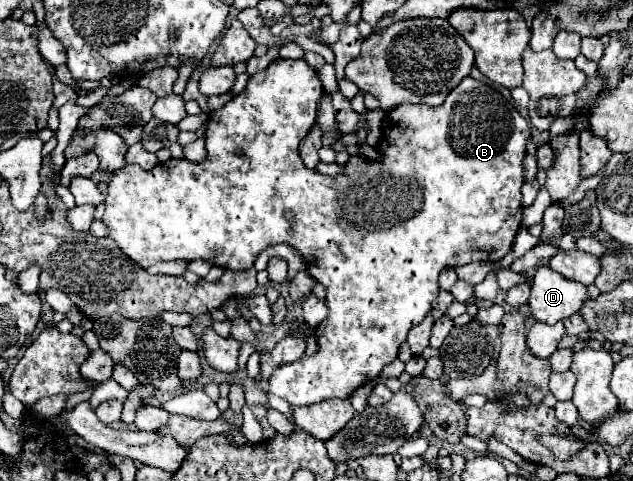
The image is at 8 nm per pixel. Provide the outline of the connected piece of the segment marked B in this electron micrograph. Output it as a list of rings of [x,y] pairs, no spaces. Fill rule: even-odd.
[[[278,58],[274,60],[268,68],[262,72],[250,76],[246,88],[234,96],[230,102],[226,102],[222,108],[214,110],[208,118],[206,126],[206,160],[204,162],[188,162],[184,158],[180,160],[166,160],[160,162],[156,168],[142,170],[136,164],[128,164],[122,170],[116,170],[110,186],[108,186],[108,198],[106,198],[106,212],[104,212],[104,222],[110,228],[110,238],[116,240],[120,250],[130,256],[134,262],[138,262],[142,268],[150,268],[156,262],[168,262],[174,258],[180,260],[198,260],[204,258],[216,266],[224,266],[230,270],[246,270],[252,268],[256,256],[266,250],[268,246],[274,244],[290,244],[298,248],[306,260],[306,270],[310,276],[326,286],[326,306],[328,306],[328,316],[316,326],[314,336],[318,342],[318,350],[312,356],[302,356],[296,362],[284,364],[282,368],[276,368],[270,376],[270,394],[276,394],[284,398],[290,406],[310,406],[318,404],[322,400],[330,398],[350,398],[356,388],[360,388],[366,382],[374,382],[382,368],[396,360],[400,344],[406,340],[408,330],[416,324],[420,324],[432,310],[432,304],[440,292],[438,288],[438,274],[446,266],[462,266],[468,262],[496,262],[502,260],[516,238],[516,232],[522,222],[522,202],[520,202],[520,188],[524,184],[524,170],[522,170],[522,160],[526,156],[526,142],[530,140],[530,126],[528,122],[518,114],[518,110],[490,84],[478,82],[474,78],[464,78],[444,100],[440,106],[428,106],[428,104],[402,104],[400,108],[394,108],[388,114],[388,120],[384,118],[382,122],[382,142],[380,142],[380,160],[364,160],[360,156],[350,156],[344,172],[348,172],[348,178],[328,178],[322,176],[314,170],[308,170],[298,154],[298,144],[304,140],[304,136],[310,132],[310,128],[316,122],[318,116],[318,102],[324,94],[322,80],[316,70],[312,70],[304,60],[290,60],[290,58]],[[346,198],[350,198],[350,208],[346,208]],[[284,210],[294,210],[294,222],[288,222],[284,218]],[[362,214],[368,214],[368,220],[362,218]]]

